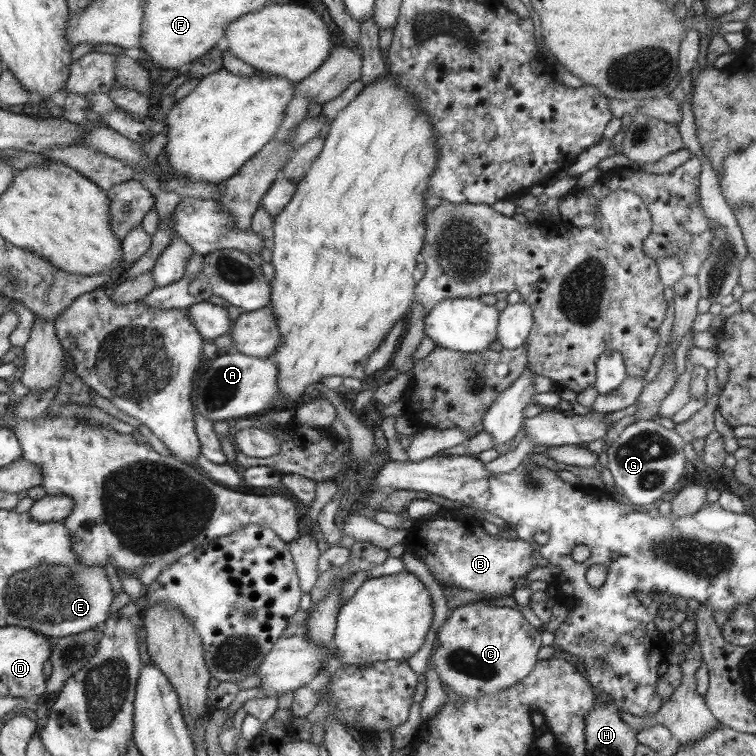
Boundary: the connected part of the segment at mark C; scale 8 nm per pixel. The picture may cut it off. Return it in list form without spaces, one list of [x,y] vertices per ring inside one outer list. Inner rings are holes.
[[[486,601],[465,603],[448,611],[444,623],[437,629],[437,648],[431,655],[433,672],[449,690],[465,698],[479,698],[483,694],[495,694],[525,679],[538,662],[539,632],[529,625],[521,612],[510,607],[486,604]]]

